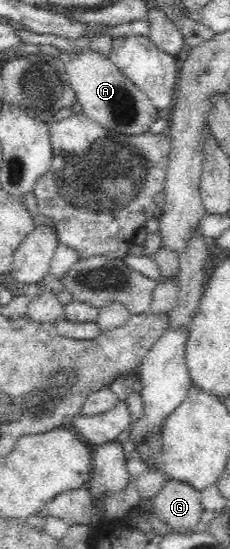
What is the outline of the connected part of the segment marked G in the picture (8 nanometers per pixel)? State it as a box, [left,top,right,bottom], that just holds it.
[152,480,204,533]

